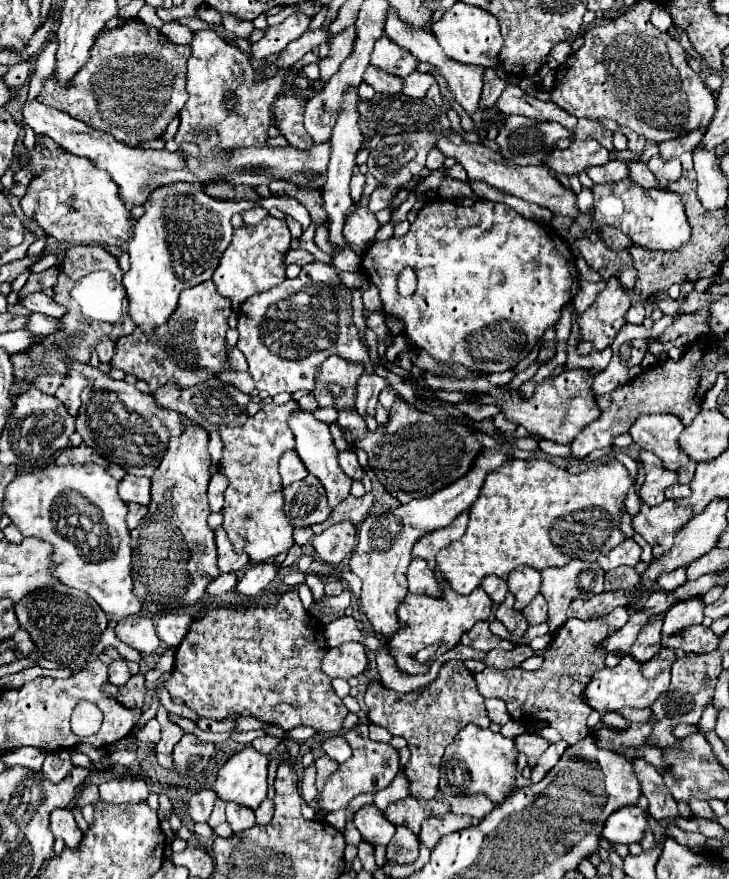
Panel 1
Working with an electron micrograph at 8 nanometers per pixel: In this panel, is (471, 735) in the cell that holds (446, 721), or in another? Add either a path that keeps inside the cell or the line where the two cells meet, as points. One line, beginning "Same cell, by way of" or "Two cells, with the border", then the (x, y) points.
Two cells, with the border (438, 788), (440, 776), (442, 776), (442, 758), (445, 749), (455, 740), (457, 733), (463, 727), (470, 724), (478, 725), (483, 729), (489, 728)

